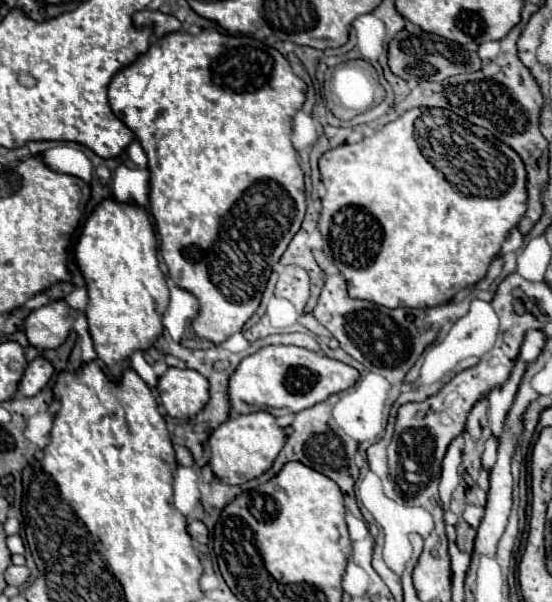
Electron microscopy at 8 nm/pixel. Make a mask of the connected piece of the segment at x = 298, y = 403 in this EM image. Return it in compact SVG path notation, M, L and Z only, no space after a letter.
M266 346L246 356L230 376L230 404L238 412L242 412L242 402L246 402L274 416L294 414L354 386L358 376L356 368L300 346Z

